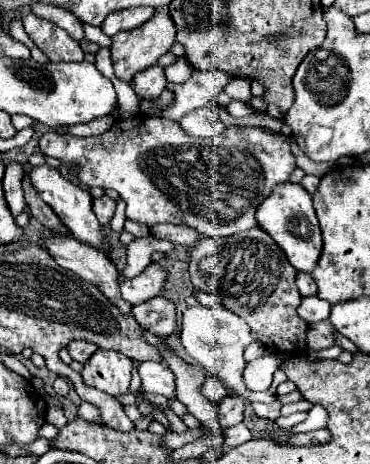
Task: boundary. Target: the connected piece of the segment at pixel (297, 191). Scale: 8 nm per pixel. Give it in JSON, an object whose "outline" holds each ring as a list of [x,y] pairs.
{"outline":[[[285,181],[273,189],[273,193],[257,207],[255,213],[257,225],[275,239],[275,243],[285,251],[289,263],[297,271],[313,271],[319,255],[321,255],[321,231],[319,221],[315,217],[315,209],[311,205],[311,195],[297,183]]]}

